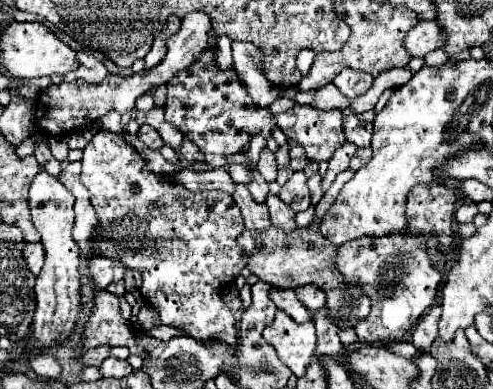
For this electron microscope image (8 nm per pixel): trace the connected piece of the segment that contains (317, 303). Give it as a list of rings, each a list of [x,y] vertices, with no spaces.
[[[302,286],[302,288],[296,288],[294,292],[296,292],[298,300],[300,300],[312,314],[316,314],[316,312],[324,306],[324,302],[326,302],[326,294],[324,294],[320,288],[316,288],[316,286]]]

